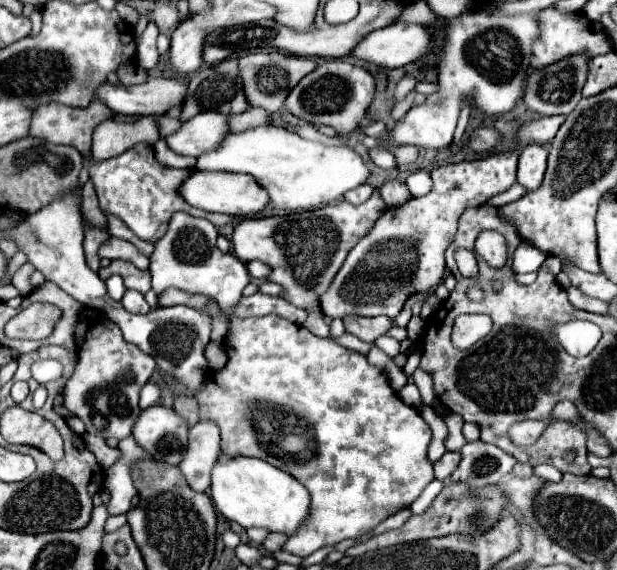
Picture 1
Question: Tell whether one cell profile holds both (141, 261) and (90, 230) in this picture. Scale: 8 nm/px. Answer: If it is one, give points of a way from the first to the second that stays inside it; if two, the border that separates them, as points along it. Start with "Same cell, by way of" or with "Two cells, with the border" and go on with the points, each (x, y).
Two cells, with the border (100, 259), (98, 253), (99, 248), (105, 242), (108, 242), (110, 237)

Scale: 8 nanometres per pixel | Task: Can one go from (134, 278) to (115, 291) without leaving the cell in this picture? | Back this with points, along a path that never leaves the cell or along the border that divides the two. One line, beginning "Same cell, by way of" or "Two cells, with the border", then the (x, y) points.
Two cells, with the border (105, 281), (107, 281), (111, 276), (119, 275), (121, 278), (123, 278), (126, 289)

